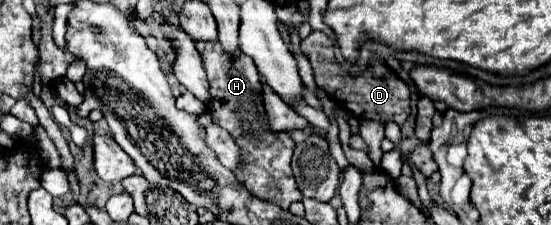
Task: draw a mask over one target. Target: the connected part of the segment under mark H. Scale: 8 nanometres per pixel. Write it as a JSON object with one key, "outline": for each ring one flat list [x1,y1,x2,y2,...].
{"outline":[[199,41,195,45,201,53,203,67,211,85,211,103,207,105,207,111,213,123,227,129,229,135,235,139,235,145,243,151,243,167,239,167,239,171,233,171,235,177,257,199,277,203,279,207,289,209,289,203,301,199,291,171,291,155,295,143,287,133,275,135,271,131,261,97,263,79,253,59,243,55,241,51,235,51,235,55,227,55,219,41]]}

